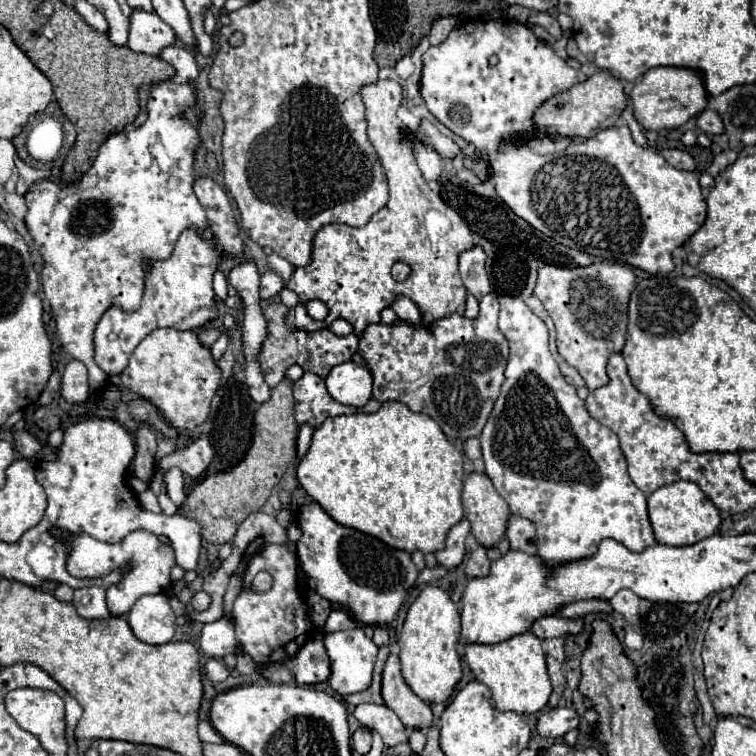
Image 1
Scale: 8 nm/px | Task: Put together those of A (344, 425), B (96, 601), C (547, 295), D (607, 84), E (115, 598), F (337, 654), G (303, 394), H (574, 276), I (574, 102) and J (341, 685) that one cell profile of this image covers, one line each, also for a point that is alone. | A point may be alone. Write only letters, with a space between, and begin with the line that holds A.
A
B
C H
D I
E
F J
G

